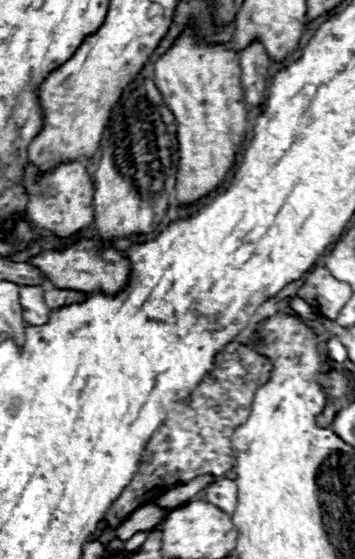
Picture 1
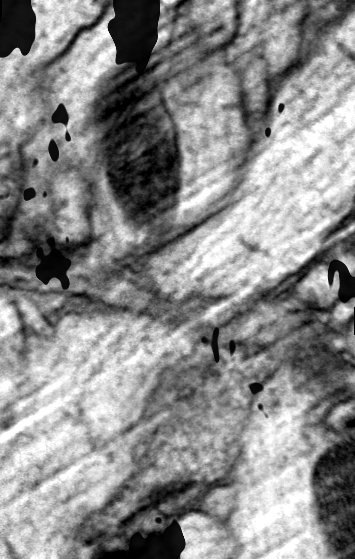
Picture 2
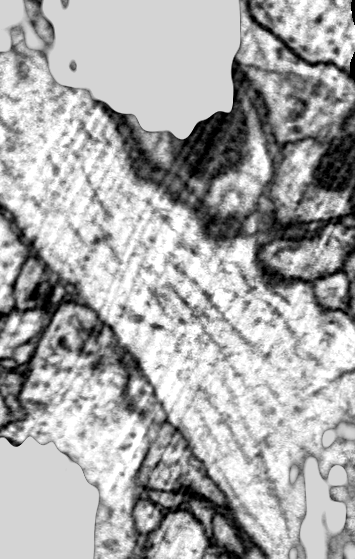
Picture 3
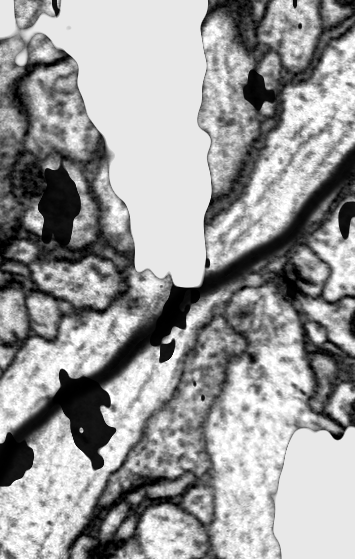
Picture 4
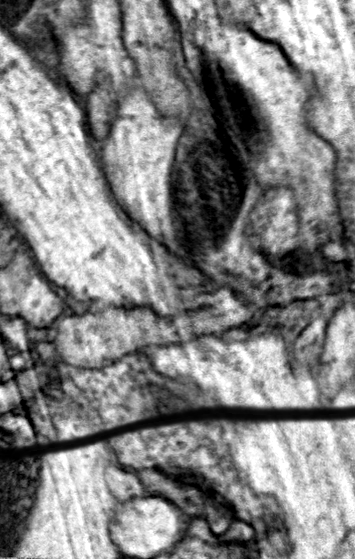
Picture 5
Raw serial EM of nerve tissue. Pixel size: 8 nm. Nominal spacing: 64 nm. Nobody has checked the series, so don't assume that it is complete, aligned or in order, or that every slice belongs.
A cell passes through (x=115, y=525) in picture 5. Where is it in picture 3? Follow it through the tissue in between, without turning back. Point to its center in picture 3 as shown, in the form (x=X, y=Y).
(x=178, y=544)

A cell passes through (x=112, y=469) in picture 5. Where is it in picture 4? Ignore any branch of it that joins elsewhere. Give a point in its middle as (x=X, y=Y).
(x=200, y=501)

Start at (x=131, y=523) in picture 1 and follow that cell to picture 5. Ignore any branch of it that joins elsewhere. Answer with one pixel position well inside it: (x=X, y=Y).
(x=156, y=482)

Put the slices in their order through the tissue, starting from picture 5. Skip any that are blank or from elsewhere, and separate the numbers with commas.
5, 2, 1, 4, 3

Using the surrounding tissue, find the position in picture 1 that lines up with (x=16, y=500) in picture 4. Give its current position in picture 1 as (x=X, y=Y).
(x=39, y=502)

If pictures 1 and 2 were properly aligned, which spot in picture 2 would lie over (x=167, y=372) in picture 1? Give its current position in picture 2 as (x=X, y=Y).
(x=173, y=369)

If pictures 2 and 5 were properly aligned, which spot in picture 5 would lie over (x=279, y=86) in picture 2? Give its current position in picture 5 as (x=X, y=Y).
(x=77, y=99)

